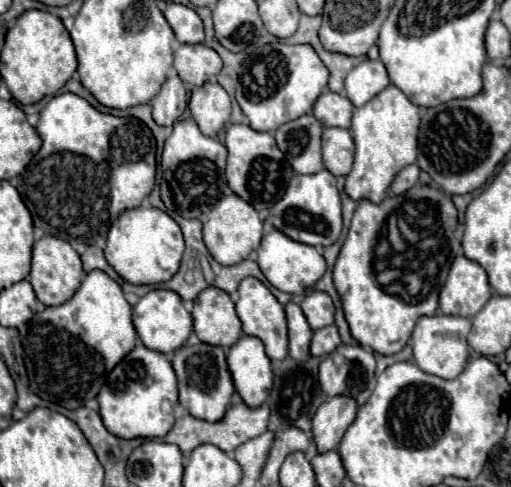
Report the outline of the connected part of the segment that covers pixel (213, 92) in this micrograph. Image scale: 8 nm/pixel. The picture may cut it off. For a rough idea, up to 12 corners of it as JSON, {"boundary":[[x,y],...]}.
{"boundary":[[217,82],[193,88],[189,110],[213,138],[231,116],[231,98]]}

